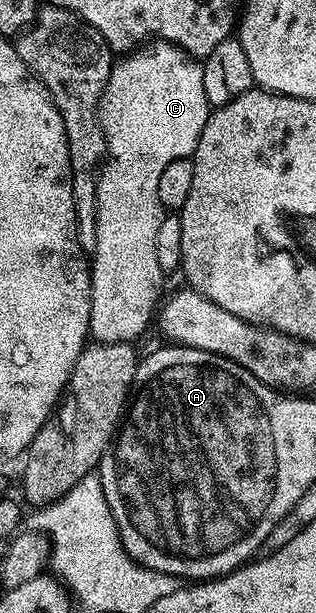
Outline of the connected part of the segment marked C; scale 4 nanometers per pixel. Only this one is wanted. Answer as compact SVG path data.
M153 40L145 44L139 51L133 51L123 59L117 60L112 67L112 74L104 88L104 94L100 97L100 112L98 123L104 129L104 138L108 144L108 155L100 170L100 179L96 183L96 252L90 261L92 270L92 302L90 303L90 327L88 332L93 342L102 343L136 343L139 337L148 329L148 324L153 324L158 313L158 306L162 301L162 294L165 292L164 280L166 274L164 268L158 263L158 227L162 227L162 219L166 215L166 210L158 199L158 181L162 176L162 171L174 160L191 158L195 153L202 127L206 127L210 106L206 99L206 87L202 87L202 75L204 66L195 57L188 56L183 49L177 45L171 45L169 41Z

